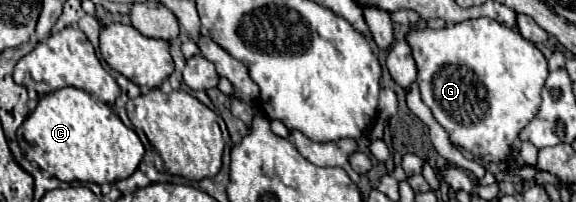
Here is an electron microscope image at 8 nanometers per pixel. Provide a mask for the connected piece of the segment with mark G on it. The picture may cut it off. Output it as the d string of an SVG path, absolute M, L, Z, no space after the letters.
M489 17L467 19L437 31L427 27L417 29L407 35L407 43L411 45L417 63L421 99L449 133L453 145L459 145L493 163L505 161L515 147L519 131L535 117L535 111L539 109L541 87L547 79L547 59L543 53L533 43L525 41L519 31L513 31Z

